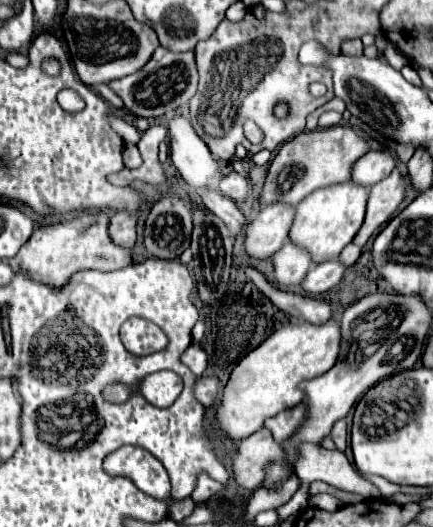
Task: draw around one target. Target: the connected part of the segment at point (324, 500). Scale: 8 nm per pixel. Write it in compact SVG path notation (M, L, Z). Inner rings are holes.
M319 493L319 495L315 495L315 497L311 499L311 505L313 505L313 507L319 507L319 509L325 509L325 511L337 511L343 503L341 503L337 497L333 497L333 495Z

